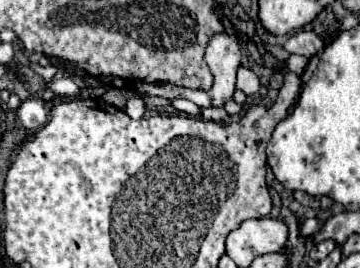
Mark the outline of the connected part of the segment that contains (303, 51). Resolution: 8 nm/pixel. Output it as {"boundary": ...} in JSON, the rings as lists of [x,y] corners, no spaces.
{"boundary":[[[297,31],[295,35],[291,35],[287,41],[285,41],[285,51],[289,53],[295,53],[295,55],[303,55],[303,57],[313,57],[317,55],[325,43],[319,39],[319,35],[315,35],[313,31]]]}

